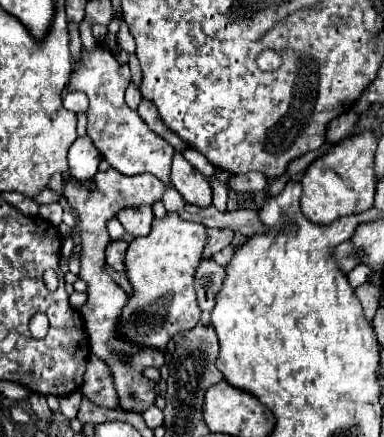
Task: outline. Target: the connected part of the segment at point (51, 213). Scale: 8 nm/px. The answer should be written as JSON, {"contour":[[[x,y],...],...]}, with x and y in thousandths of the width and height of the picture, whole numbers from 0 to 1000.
{"contour":[[[151,462],[138,467],[117,467],[102,476],[102,494],[112,494],[112,503],[133,508],[138,517],[154,517],[161,508],[164,474]]]}

